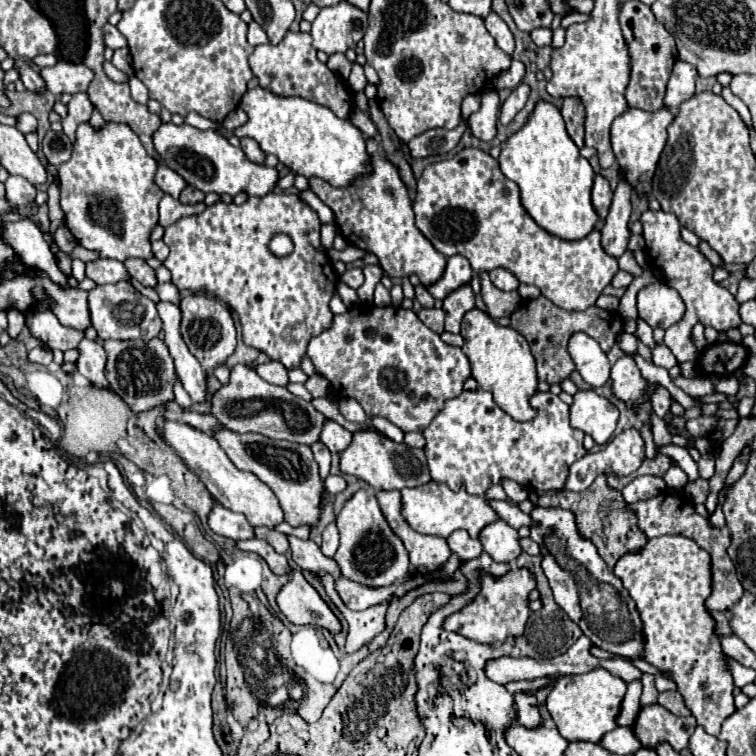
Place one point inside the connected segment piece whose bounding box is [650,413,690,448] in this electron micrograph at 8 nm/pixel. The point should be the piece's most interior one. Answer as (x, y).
(662, 436)

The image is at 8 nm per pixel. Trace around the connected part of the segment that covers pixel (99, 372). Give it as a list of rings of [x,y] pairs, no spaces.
[[[84,338],[78,344],[78,350],[80,350],[80,358],[76,362],[78,372],[82,376],[86,376],[96,388],[108,388],[108,380],[106,380],[106,374],[104,374],[106,352],[104,352],[102,344]]]

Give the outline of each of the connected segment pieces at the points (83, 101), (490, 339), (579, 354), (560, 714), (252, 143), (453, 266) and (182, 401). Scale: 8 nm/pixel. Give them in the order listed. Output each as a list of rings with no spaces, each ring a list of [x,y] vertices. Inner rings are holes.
[[[78,92],[72,96],[70,104],[68,104],[68,116],[62,120],[64,126],[64,134],[72,140],[76,126],[82,122],[88,122],[92,114],[92,102],[88,98],[88,92]]]
[[[472,308],[464,314],[460,334],[464,338],[462,352],[470,360],[472,378],[478,382],[478,386],[490,390],[494,394],[496,404],[514,420],[518,422],[532,420],[532,416],[536,416],[536,410],[530,408],[528,396],[536,392],[538,376],[536,376],[534,356],[524,336],[520,336],[514,328],[498,326],[498,322],[490,318],[490,314],[478,308]]]
[[[574,332],[568,340],[568,354],[574,360],[576,370],[590,386],[602,386],[610,378],[610,362],[606,352],[588,334]]]
[[[594,668],[586,674],[560,676],[548,694],[546,706],[556,722],[558,732],[566,740],[588,740],[600,742],[600,738],[616,728],[616,716],[620,712],[620,702],[626,694],[626,682],[604,668]]]
[[[244,138],[244,140],[240,140],[240,146],[242,146],[244,154],[248,156],[248,160],[252,160],[252,162],[256,162],[256,164],[264,164],[266,154],[264,154],[262,148],[256,144],[256,140],[252,140],[252,138]]]
[[[450,256],[448,264],[446,264],[446,270],[440,276],[440,280],[426,286],[426,288],[434,298],[444,300],[452,290],[456,290],[462,284],[468,284],[472,274],[474,272],[472,272],[472,268],[470,268],[470,264],[468,264],[468,260],[464,256]]]
[[[176,380],[176,384],[174,384],[174,400],[176,400],[182,408],[188,408],[188,406],[192,404],[192,400],[190,400],[188,392],[184,390],[184,386],[182,386],[180,380]]]

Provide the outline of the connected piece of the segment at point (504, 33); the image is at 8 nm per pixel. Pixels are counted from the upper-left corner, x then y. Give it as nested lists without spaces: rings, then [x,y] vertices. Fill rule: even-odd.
[[[490,12],[490,16],[484,20],[484,24],[486,24],[486,30],[494,36],[496,46],[502,52],[506,52],[508,56],[512,56],[512,52],[514,52],[514,36],[508,30],[508,26],[500,20],[500,16],[496,16],[494,12]]]

